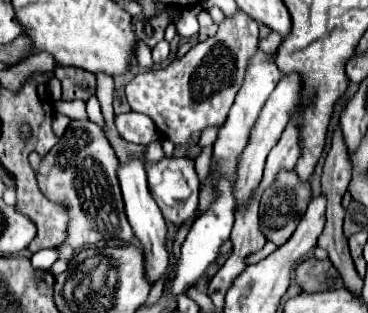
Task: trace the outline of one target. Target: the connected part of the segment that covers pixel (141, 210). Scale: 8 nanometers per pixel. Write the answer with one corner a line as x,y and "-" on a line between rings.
130,157
130,161
120,163
118,165
118,181
120,181
120,189
122,189
122,197
124,197
124,207
126,207
126,215
128,221
132,225
134,235
140,239
140,243
144,245
144,257
146,257
146,271
148,277
152,281
158,281
162,277
162,273
166,271
168,265
168,251
166,251
166,221
160,213
160,207
156,205
150,189
148,189
148,177
146,177
146,167
144,161

